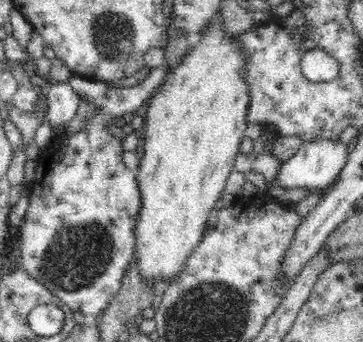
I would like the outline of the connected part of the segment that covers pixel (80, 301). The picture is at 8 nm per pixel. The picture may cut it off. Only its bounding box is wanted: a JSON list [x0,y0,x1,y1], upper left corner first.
[16,63,168,319]

